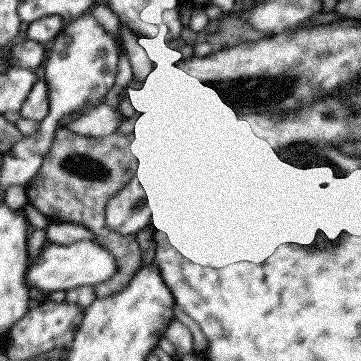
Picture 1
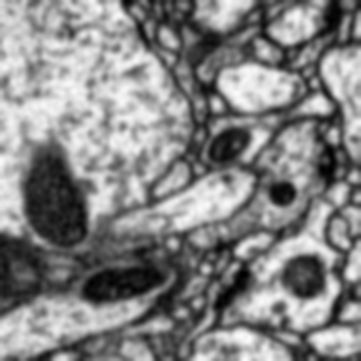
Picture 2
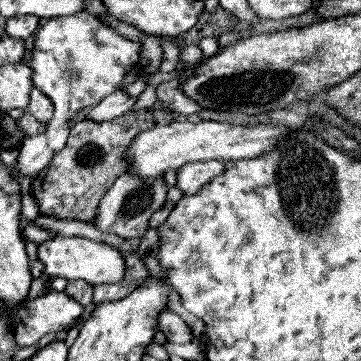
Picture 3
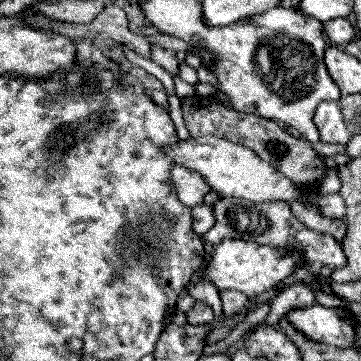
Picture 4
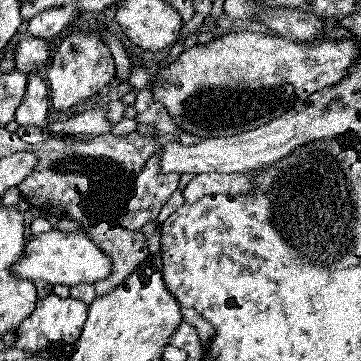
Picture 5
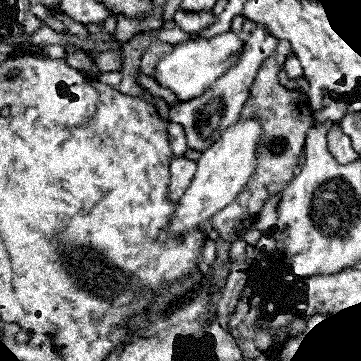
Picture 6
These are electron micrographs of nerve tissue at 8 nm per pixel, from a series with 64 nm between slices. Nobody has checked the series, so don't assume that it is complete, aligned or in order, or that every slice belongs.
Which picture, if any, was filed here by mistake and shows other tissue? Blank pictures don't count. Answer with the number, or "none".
none

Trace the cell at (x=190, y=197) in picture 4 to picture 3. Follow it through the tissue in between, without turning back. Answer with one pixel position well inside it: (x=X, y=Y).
(x=193, y=178)

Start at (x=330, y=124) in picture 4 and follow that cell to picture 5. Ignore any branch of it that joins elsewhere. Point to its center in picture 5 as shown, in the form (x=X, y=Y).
(x=33, y=110)

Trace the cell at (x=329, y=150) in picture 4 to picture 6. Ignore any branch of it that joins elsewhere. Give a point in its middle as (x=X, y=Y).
(x=337, y=111)

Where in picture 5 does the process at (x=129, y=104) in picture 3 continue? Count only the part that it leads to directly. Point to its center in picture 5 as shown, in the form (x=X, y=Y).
(x=94, y=122)

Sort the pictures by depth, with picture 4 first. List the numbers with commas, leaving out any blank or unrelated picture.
4, 6, 2, 3, 1, 5

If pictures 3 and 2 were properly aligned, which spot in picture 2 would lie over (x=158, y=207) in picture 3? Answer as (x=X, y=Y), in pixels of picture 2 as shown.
(x=200, y=147)

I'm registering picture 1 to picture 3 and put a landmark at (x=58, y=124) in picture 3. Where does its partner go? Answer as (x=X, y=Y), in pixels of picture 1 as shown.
(x=49, y=127)

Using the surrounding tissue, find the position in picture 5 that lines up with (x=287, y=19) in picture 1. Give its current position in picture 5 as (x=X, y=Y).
(x=285, y=21)

